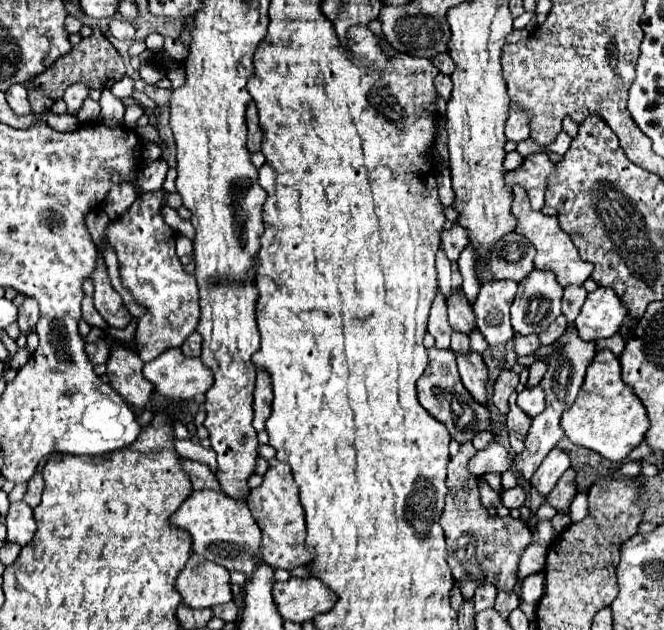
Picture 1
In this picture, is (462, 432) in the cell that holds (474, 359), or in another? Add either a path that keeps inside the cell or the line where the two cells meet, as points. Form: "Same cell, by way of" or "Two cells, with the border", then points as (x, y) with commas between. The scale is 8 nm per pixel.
Two cells, with the border (458, 370), (459, 377), (461, 378), (462, 384), (466, 387), (466, 390), (468, 390), (468, 392), (478, 402), (480, 402), (480, 404), (485, 405)

